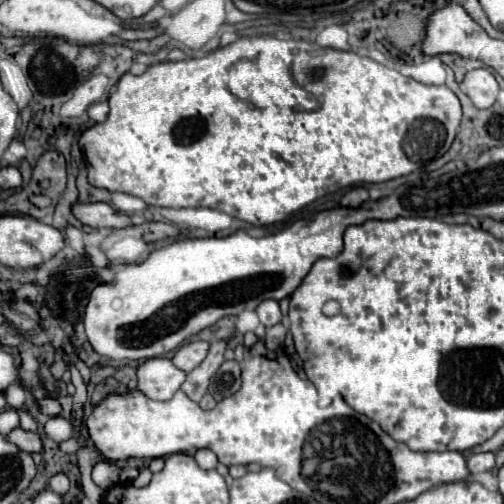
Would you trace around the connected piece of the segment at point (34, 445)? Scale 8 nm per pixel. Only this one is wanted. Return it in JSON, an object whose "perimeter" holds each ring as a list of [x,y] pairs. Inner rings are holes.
{"perimeter":[[[14,429],[8,439],[18,445],[22,451],[26,453],[42,453],[44,451],[44,445],[42,445],[42,439],[38,433],[30,433],[30,431],[24,431],[24,429]]]}

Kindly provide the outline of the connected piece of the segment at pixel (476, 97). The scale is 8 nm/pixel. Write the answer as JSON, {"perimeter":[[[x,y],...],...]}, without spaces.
{"perimeter":[[[488,69],[468,71],[464,77],[464,87],[466,87],[466,95],[478,109],[490,109],[500,91],[494,75]]]}

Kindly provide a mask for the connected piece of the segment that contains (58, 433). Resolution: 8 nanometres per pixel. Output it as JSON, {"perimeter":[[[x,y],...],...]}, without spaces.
{"perimeter":[[[56,415],[56,417],[50,417],[48,419],[48,423],[44,425],[44,431],[46,431],[46,435],[50,439],[54,439],[54,441],[60,443],[60,441],[70,439],[76,429],[74,429],[74,423],[70,419],[66,419],[62,415]]]}

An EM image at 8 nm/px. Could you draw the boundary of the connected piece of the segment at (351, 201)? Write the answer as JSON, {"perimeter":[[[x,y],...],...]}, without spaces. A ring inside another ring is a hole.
{"perimeter":[[[356,187],[356,189],[348,191],[348,193],[342,197],[340,205],[342,205],[342,207],[360,207],[366,199],[368,199],[368,189],[366,189],[366,187]]]}

